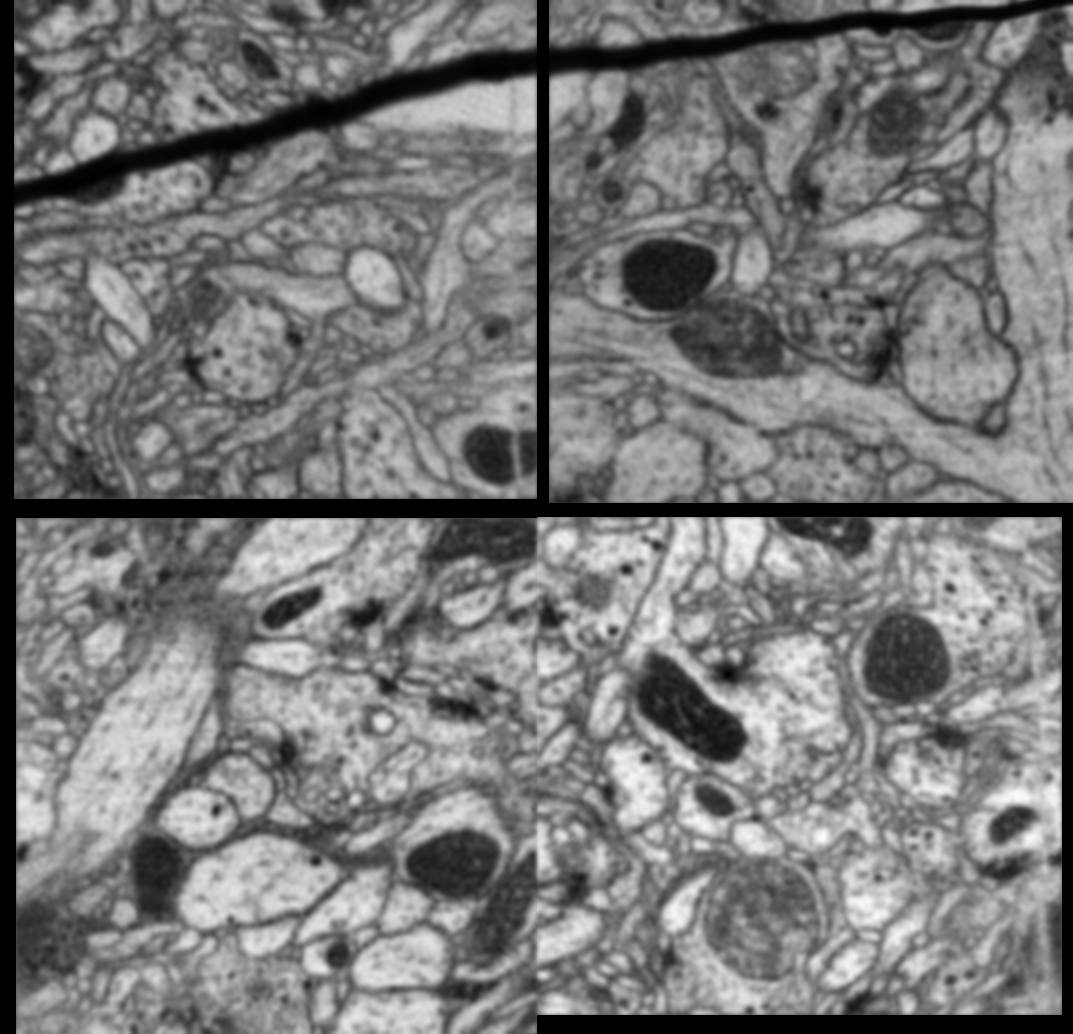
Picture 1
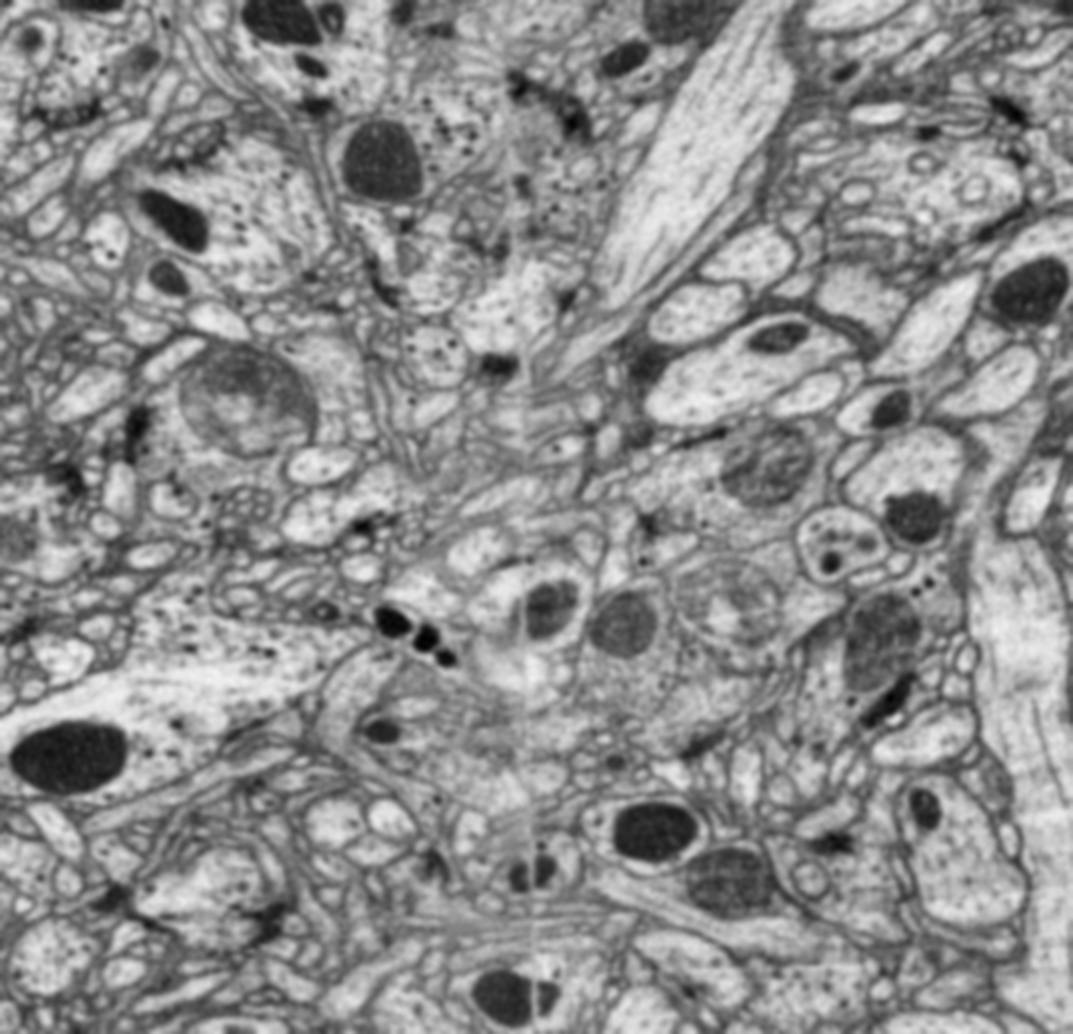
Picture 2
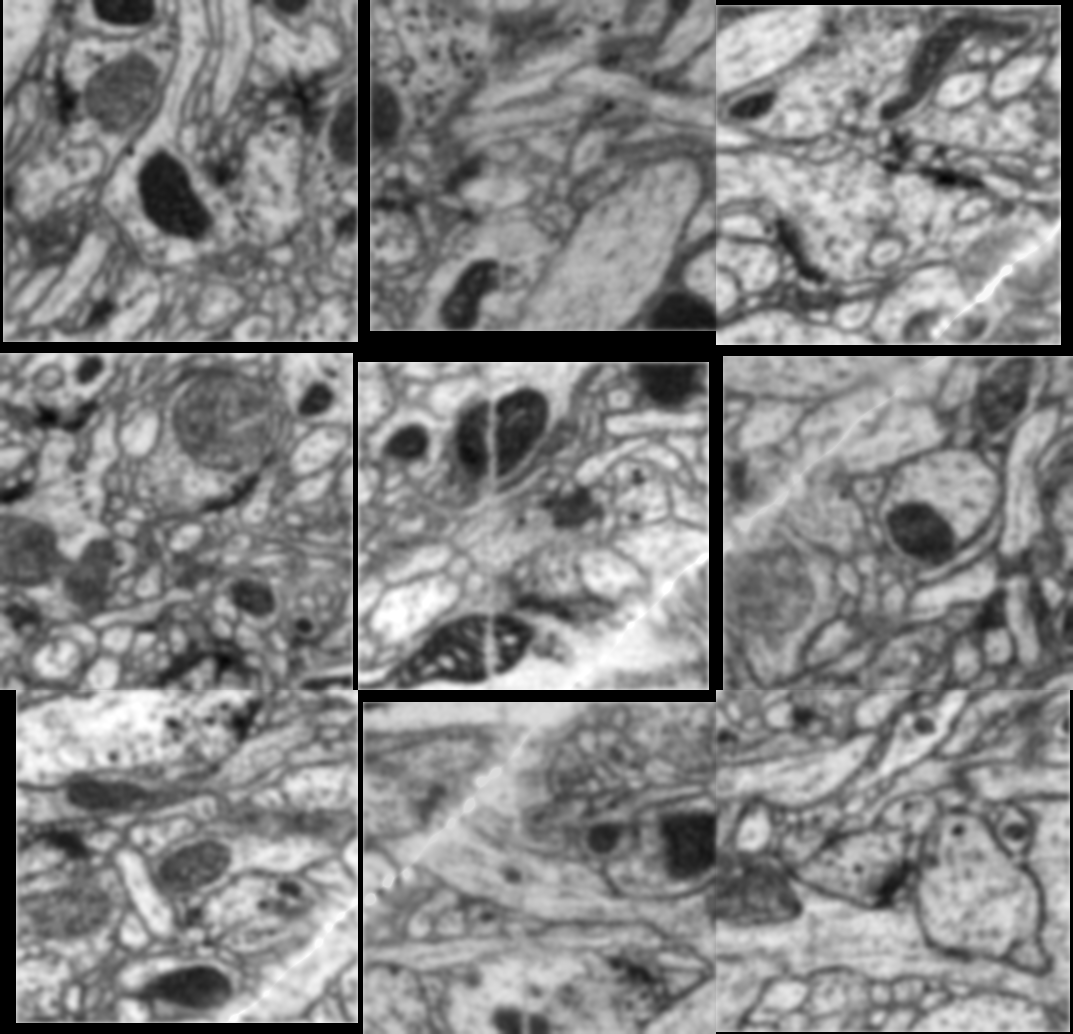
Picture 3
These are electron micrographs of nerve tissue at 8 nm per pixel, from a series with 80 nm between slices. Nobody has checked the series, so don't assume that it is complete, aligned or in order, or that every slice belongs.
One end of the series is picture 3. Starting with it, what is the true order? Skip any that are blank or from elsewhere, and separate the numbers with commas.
3, 1, 2

